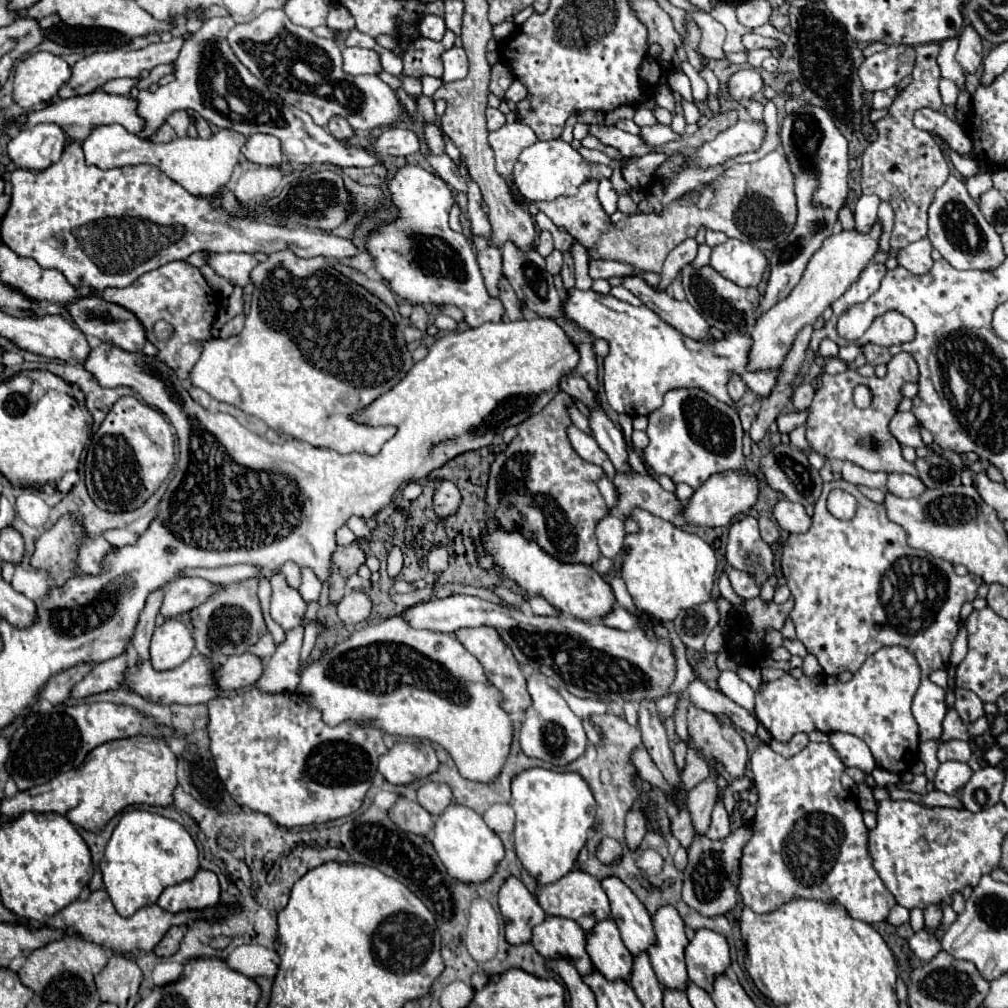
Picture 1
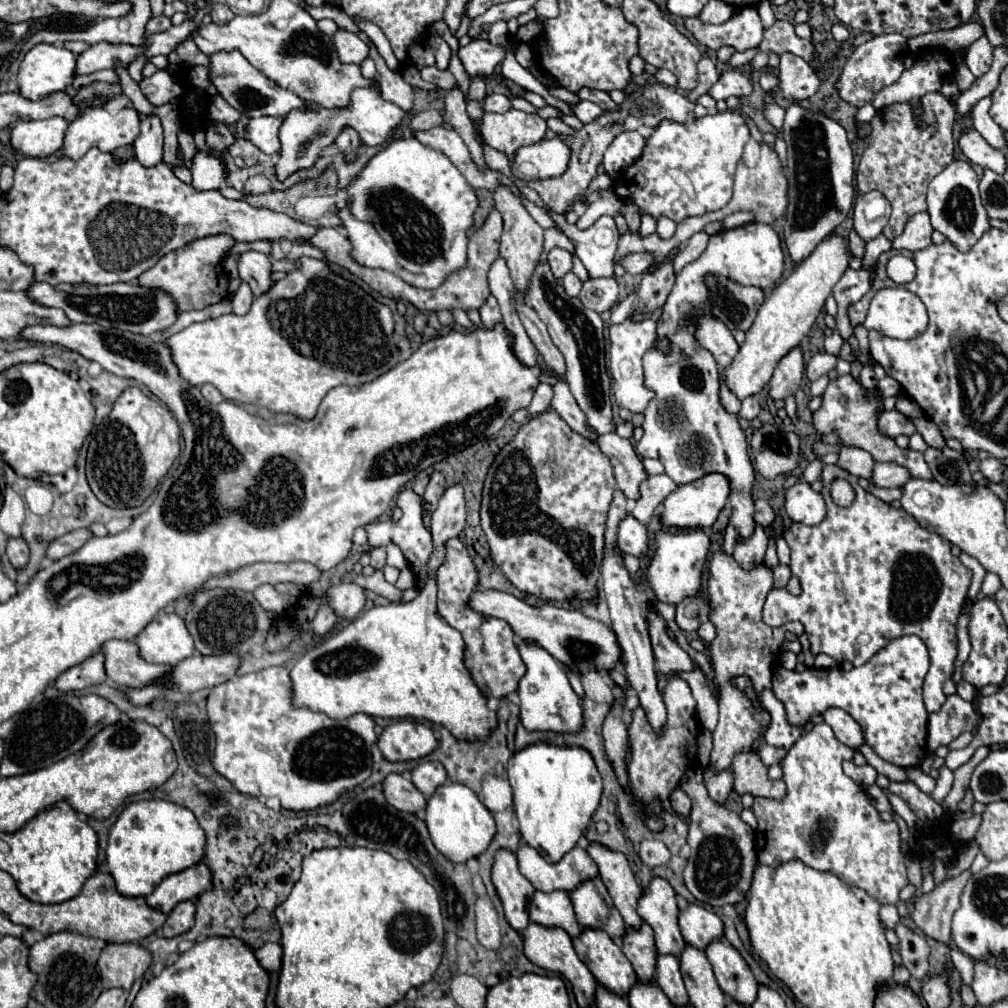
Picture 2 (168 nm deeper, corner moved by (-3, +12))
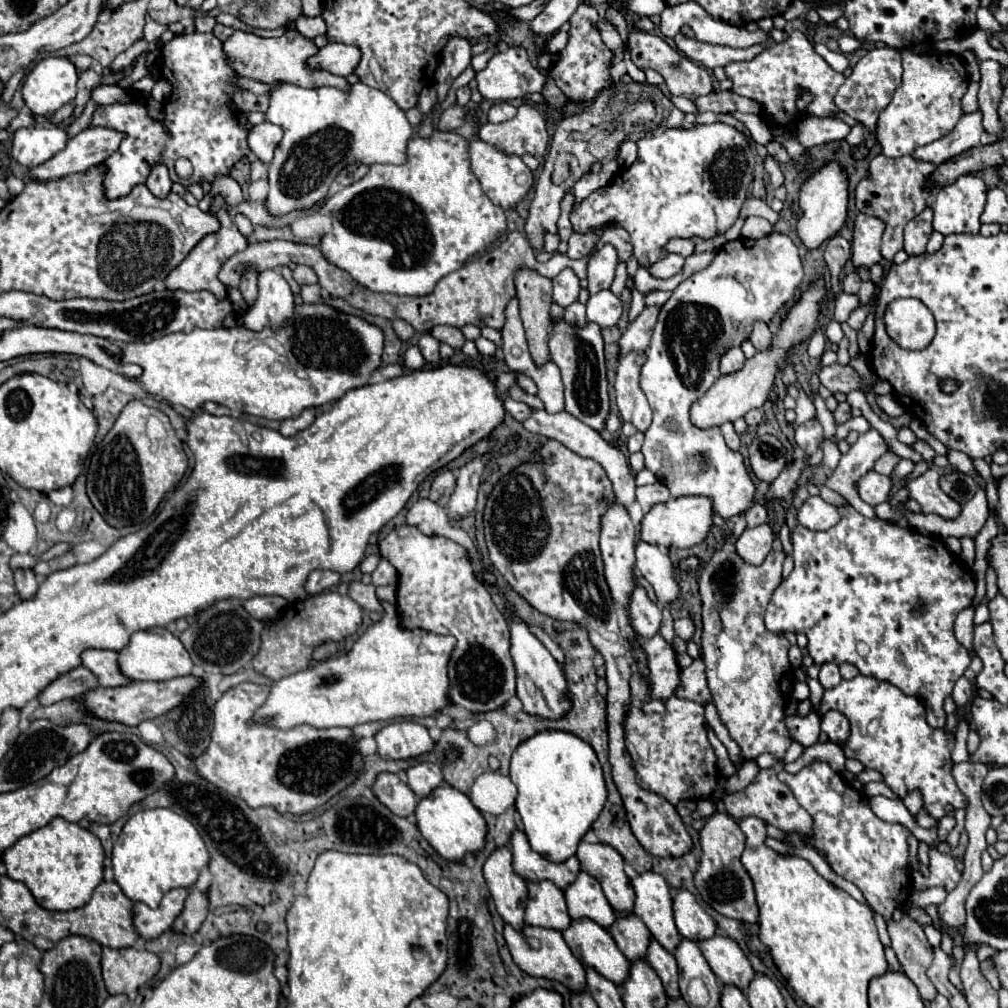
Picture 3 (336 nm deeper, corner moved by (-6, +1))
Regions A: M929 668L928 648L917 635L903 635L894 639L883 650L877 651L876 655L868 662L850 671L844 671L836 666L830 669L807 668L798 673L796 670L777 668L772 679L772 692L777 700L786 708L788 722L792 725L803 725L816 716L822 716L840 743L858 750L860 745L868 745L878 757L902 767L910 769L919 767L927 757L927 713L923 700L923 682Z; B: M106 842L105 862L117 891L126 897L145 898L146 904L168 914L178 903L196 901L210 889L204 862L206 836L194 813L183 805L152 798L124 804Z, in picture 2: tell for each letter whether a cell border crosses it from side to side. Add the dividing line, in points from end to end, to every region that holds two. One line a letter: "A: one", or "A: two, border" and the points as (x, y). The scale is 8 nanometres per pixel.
A: two, border (821, 714), (832, 706), (842, 708), (854, 719), (861, 729), (864, 742)
B: two, border (203, 861), (170, 874), (144, 897)

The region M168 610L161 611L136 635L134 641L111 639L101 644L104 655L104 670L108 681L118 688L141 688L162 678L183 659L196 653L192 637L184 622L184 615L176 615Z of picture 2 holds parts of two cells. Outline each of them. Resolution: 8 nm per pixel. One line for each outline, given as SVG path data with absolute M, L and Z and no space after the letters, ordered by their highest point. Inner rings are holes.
M161 611L135 637L140 658L145 662L174 666L196 653L184 615Z
M111 639L101 644L108 681L118 688L141 688L162 678L171 666L152 664L140 658L135 641Z

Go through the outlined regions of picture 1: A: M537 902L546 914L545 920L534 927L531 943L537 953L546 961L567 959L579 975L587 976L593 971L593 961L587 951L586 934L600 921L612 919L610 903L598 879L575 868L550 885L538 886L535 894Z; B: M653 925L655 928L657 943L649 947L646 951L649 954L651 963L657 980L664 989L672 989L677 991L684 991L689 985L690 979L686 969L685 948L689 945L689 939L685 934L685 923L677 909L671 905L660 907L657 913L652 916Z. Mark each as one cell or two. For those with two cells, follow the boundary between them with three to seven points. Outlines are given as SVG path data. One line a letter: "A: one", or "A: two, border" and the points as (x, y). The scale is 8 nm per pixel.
A: two, border (546, 916), (550, 914), (570, 918), (582, 928), (585, 934)
B: one

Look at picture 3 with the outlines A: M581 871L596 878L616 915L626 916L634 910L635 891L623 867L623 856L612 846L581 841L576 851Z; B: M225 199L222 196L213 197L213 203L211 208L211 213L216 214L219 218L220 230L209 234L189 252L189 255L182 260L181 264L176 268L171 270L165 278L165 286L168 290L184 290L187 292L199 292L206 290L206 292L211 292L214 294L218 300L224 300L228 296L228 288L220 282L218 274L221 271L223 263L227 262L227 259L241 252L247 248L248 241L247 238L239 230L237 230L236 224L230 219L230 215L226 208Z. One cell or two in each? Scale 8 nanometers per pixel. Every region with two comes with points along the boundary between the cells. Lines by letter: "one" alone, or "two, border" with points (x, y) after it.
A: one
B: one

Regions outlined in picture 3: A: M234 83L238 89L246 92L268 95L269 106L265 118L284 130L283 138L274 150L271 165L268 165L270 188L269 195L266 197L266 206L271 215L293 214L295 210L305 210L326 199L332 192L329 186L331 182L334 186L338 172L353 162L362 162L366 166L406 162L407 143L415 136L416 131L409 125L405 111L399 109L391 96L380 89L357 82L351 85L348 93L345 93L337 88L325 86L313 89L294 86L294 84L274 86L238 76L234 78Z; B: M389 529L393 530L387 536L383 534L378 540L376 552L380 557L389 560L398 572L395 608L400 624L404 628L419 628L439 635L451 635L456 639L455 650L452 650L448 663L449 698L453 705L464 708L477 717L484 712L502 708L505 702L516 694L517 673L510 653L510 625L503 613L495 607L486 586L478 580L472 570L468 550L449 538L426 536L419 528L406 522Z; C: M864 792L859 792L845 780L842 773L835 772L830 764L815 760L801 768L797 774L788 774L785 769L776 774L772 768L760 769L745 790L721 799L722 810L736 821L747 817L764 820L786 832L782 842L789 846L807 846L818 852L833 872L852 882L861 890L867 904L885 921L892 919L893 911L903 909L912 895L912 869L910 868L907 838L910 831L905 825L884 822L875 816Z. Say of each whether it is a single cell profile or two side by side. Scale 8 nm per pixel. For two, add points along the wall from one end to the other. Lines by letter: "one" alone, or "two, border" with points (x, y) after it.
A: one
B: one
C: two, border (777, 774), (796, 796), (798, 803), (811, 819), (810, 834), (798, 831), (786, 833)

